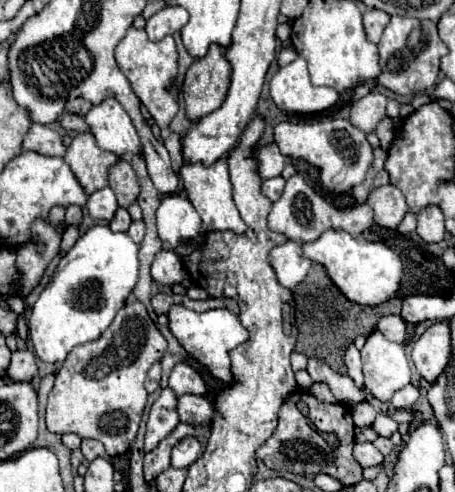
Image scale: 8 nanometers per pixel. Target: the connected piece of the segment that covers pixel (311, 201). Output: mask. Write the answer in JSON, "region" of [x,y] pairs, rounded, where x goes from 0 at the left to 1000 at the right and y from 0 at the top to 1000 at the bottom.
{"region":[[[648,354],[648,358],[640,358],[631,366],[618,402],[609,411],[600,411],[587,455],[591,455],[591,463],[600,472],[618,472],[644,492],[675,496],[675,492],[692,492],[714,467],[758,467],[771,480],[789,480],[793,472],[811,467],[824,455],[824,447],[820,447],[820,427],[807,415],[789,415],[776,427],[741,427],[741,423],[732,423],[657,354]]]}

